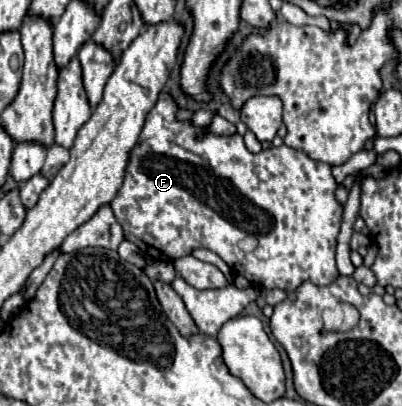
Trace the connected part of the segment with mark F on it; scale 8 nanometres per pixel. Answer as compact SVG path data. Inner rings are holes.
M161 94L145 120L136 148L131 151L125 182L119 188L117 198L111 202L125 238L149 260L173 262L189 254L193 248L207 248L221 256L233 272L245 274L245 278L259 288L281 288L293 292L305 280L319 286L335 282L339 276L335 266L335 248L343 206L335 198L337 182L331 174L331 166L311 160L307 154L285 144L253 154L245 148L241 134L207 134L197 140L201 128L191 126L191 122L179 122L175 114L177 106L173 98L169 94ZM149 154L155 154L155 160L147 160ZM253 240L255 248L245 248L245 244L253 244Z

